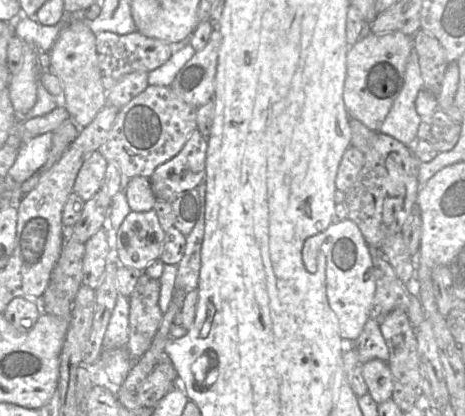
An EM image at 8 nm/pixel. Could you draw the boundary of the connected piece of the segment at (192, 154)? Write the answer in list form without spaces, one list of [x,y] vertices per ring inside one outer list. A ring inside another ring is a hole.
[[[194,130],[181,151],[154,170],[149,180],[157,200],[172,203],[181,192],[197,188],[206,175],[207,139]]]

